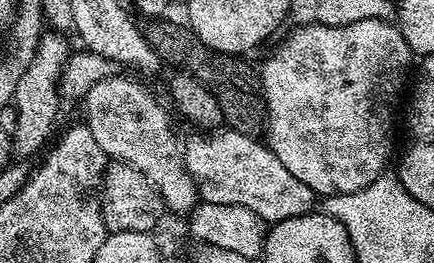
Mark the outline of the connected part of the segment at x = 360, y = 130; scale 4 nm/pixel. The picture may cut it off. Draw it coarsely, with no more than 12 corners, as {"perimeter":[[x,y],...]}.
{"perimeter":[[381,18],[295,26],[261,66],[266,145],[317,196],[396,153],[413,61]]}

